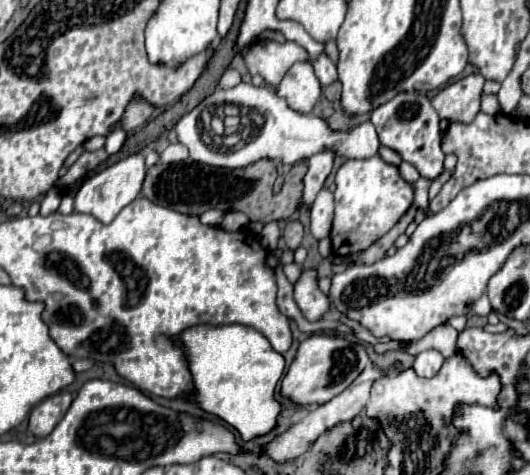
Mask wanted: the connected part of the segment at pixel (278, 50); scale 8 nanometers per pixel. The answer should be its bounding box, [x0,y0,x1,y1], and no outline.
[244,40,308,86]

